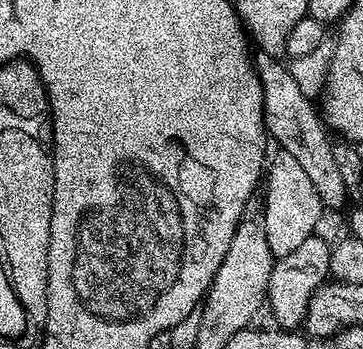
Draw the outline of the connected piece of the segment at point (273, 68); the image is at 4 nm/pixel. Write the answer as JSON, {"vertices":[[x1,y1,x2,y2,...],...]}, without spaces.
{"vertices":[[258,52,254,56,254,69,261,81,261,113,265,116,265,132,272,144,274,141,277,149,287,151,287,155,292,155,303,166,326,210,344,210,347,196,339,166,332,154,334,144,329,141,330,134,314,102,301,92,288,66,278,58]]}

